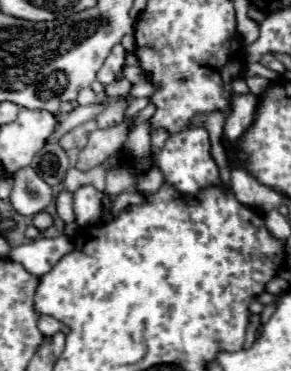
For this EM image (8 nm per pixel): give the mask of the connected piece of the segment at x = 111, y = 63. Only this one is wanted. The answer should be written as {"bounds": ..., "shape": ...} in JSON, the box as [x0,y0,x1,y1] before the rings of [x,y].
{"bounds":[98,43,126,83],"shape":[[[118,43],[118,45],[110,51],[108,59],[104,61],[104,65],[102,65],[100,73],[98,73],[98,81],[108,83],[110,79],[114,79],[116,73],[120,71],[120,67],[124,65],[124,59],[126,59],[126,51],[124,51],[124,47]]]}

